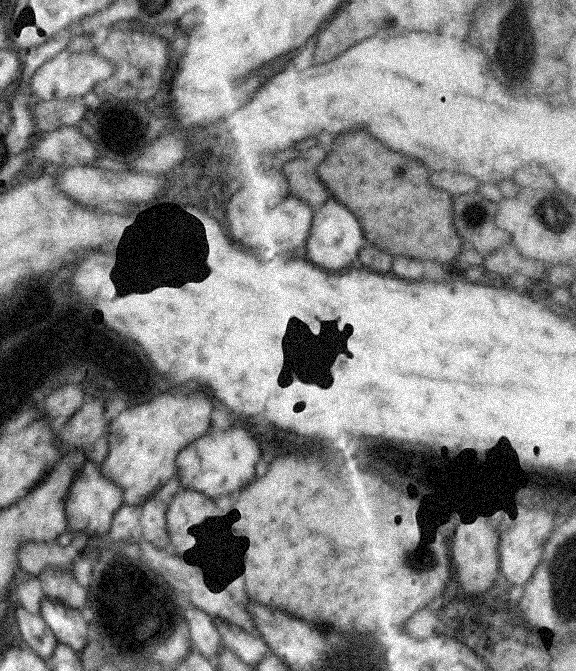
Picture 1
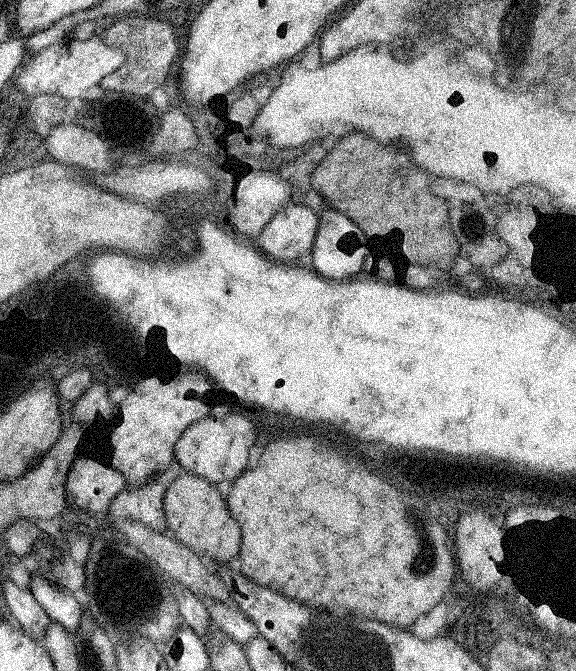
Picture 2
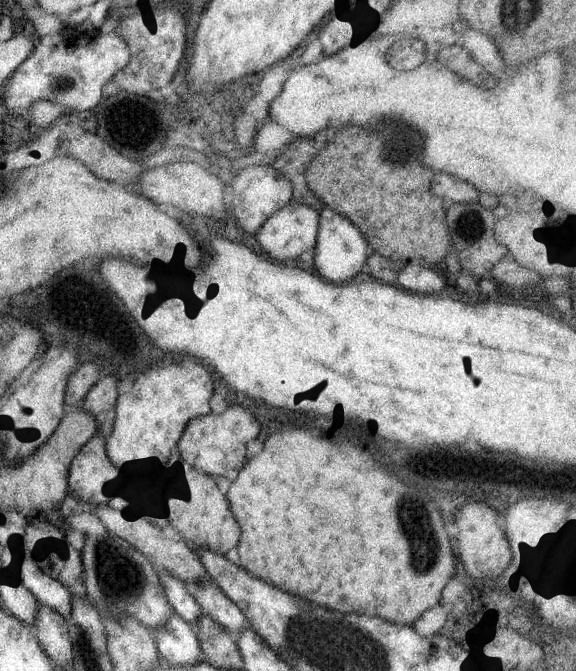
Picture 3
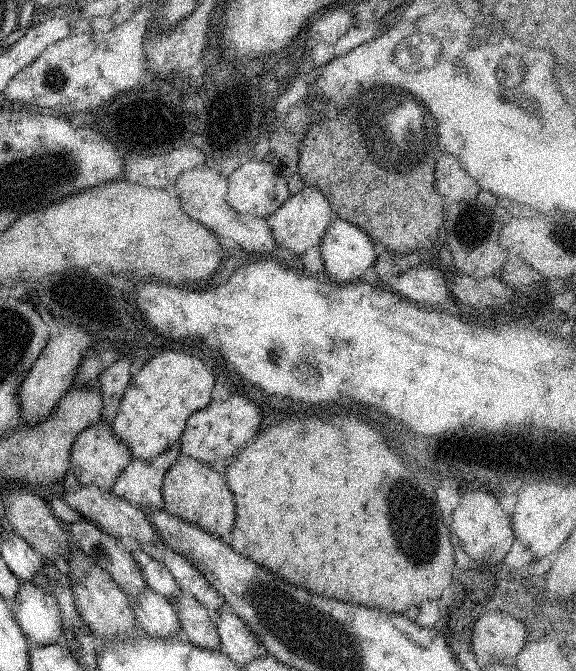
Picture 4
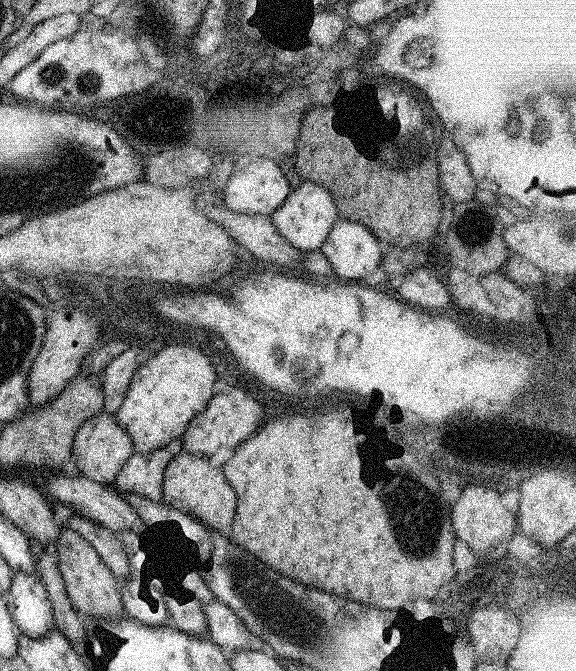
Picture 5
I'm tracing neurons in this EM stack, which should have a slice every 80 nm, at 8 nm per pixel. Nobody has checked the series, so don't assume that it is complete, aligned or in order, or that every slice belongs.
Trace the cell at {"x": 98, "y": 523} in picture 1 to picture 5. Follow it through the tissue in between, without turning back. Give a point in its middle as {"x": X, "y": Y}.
{"x": 101, "y": 448}

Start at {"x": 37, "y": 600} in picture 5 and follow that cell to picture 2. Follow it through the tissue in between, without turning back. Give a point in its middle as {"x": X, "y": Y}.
{"x": 58, "y": 644}

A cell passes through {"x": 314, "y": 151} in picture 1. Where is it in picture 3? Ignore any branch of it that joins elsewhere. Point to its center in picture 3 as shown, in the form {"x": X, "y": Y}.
{"x": 302, "y": 150}

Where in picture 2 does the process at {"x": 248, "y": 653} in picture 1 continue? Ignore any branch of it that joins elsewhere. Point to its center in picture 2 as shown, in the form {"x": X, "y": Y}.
{"x": 230, "y": 619}

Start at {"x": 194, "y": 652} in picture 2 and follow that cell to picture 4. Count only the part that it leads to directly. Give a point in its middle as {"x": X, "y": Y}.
{"x": 153, "y": 613}

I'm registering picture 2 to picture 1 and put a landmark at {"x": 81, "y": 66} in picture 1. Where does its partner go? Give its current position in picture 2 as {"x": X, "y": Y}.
{"x": 79, "y": 57}

